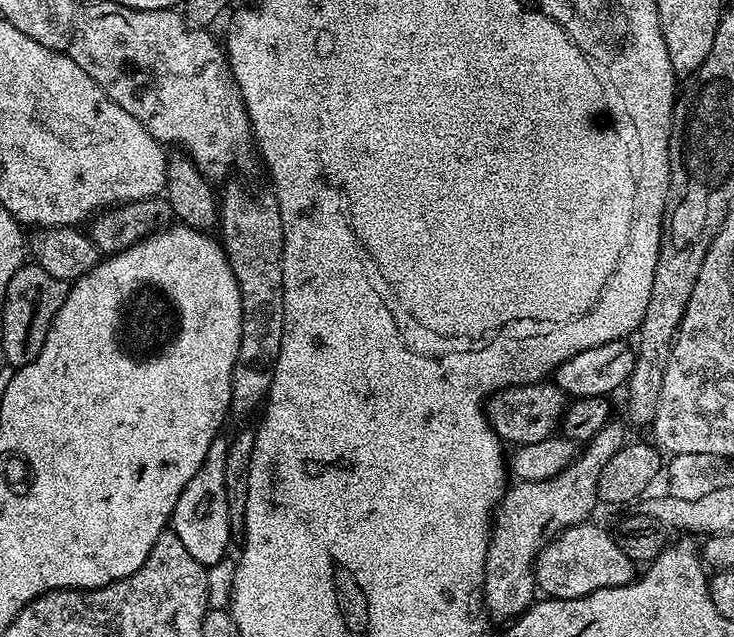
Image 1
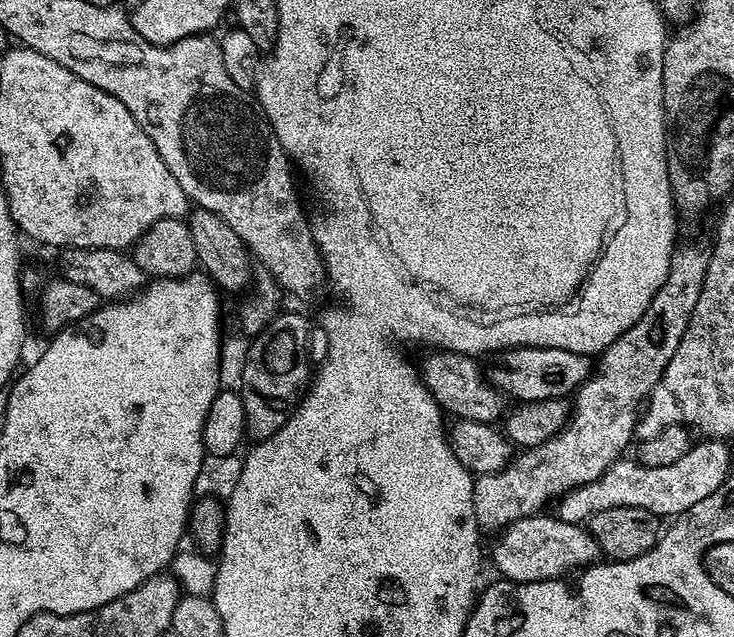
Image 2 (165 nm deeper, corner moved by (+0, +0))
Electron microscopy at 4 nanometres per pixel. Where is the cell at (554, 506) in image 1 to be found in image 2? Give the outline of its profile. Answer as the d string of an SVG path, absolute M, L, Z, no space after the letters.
M688 244L685 248L677 247L668 267L668 277L654 294L650 306L646 306L642 318L638 318L638 322L634 322L630 330L623 332L609 348L599 353L594 364L594 374L588 377L583 386L576 389L568 427L563 428L545 444L521 451L502 471L473 479L474 514L481 529L503 530L522 518L543 513L547 509L544 507L548 500L555 501L575 488L584 487L602 478L602 474L606 474L608 468L625 455L624 447L636 436L638 413L646 398L652 395L658 381L664 377L670 358L674 358L674 350L678 350L678 342L682 342L682 334L686 334L686 326L694 314L694 306L698 306L698 294L702 292L706 278L709 255L707 247L699 248L696 244Z

